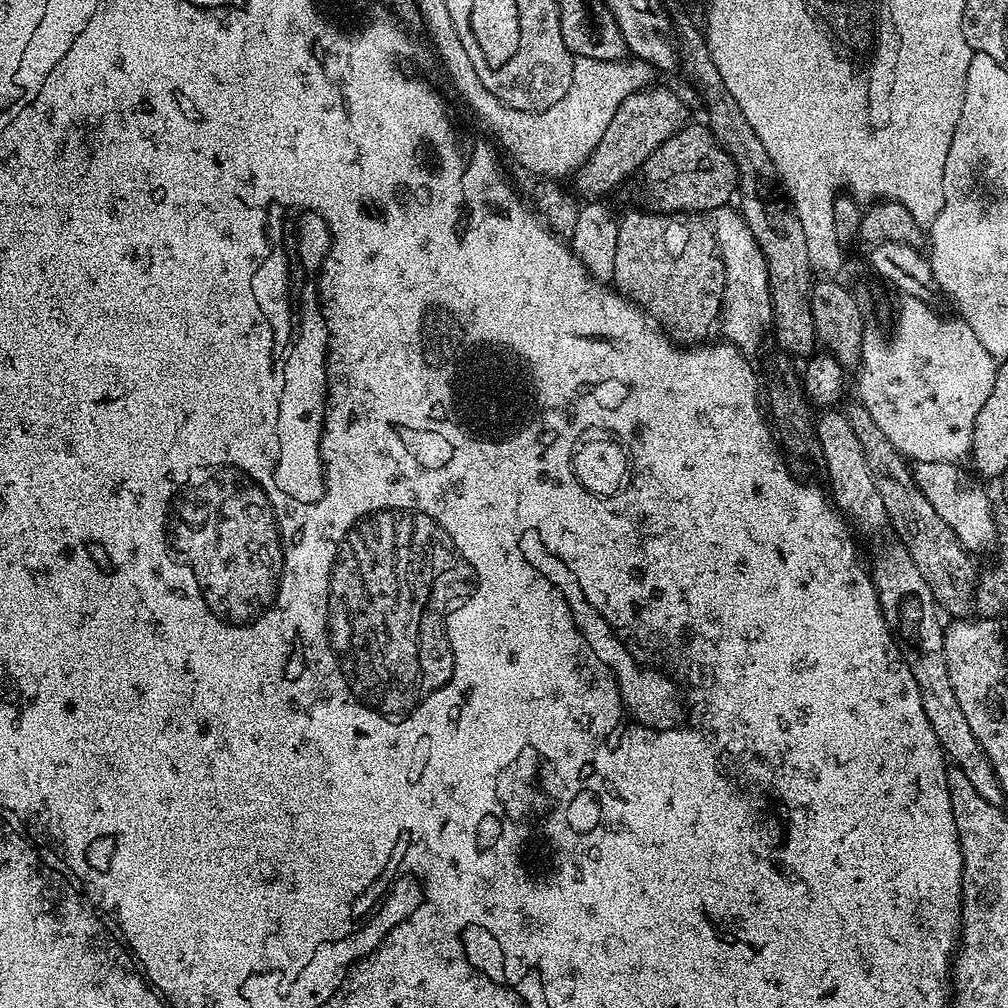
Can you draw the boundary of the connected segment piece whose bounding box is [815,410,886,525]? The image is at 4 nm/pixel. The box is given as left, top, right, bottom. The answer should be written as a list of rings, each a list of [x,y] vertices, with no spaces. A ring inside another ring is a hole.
[[[824,410],[819,413],[820,416],[815,417],[816,436],[821,443],[820,460],[822,465],[824,464],[825,474],[828,475],[830,499],[840,515],[853,525],[884,524],[886,517],[882,499],[878,498],[873,482],[869,479],[870,468],[866,466],[858,438],[850,426],[847,415],[836,411],[838,410]]]

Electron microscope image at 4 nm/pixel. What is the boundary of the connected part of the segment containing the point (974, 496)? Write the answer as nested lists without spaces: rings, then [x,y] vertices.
[[[922,463],[911,469],[911,476],[921,493],[926,496],[943,523],[950,526],[958,544],[969,554],[984,552],[996,544],[996,520],[988,505],[988,496],[980,488],[971,488],[960,477],[959,467],[950,463]]]

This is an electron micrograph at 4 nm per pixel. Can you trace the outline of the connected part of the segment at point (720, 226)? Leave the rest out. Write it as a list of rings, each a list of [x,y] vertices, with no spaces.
[[[720,210],[715,213],[714,231],[716,233],[716,245],[720,248],[720,257],[724,263],[724,307],[722,309],[722,322],[728,325],[728,332],[723,336],[726,341],[730,336],[736,336],[736,340],[740,340],[740,344],[752,344],[759,349],[762,344],[764,331],[769,331],[772,323],[772,299],[770,298],[770,290],[768,289],[768,268],[764,264],[764,255],[758,246],[758,242],[754,242],[754,238],[743,215],[739,211]]]

